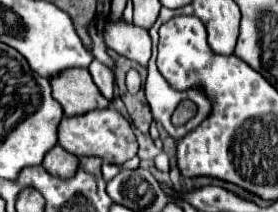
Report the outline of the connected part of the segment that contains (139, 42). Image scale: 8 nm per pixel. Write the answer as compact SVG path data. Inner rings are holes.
M118 20L116 24L106 26L104 42L110 50L118 52L120 56L134 60L140 66L148 66L148 60L150 60L148 30L138 30L138 26Z

